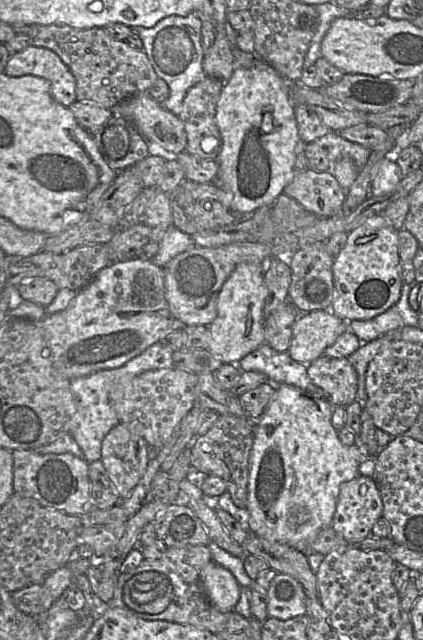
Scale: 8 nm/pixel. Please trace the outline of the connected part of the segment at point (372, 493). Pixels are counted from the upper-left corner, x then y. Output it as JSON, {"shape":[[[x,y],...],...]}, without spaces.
{"shape":[[[361,475],[341,486],[332,527],[347,542],[359,543],[371,535],[382,515],[383,502],[375,480]]]}

